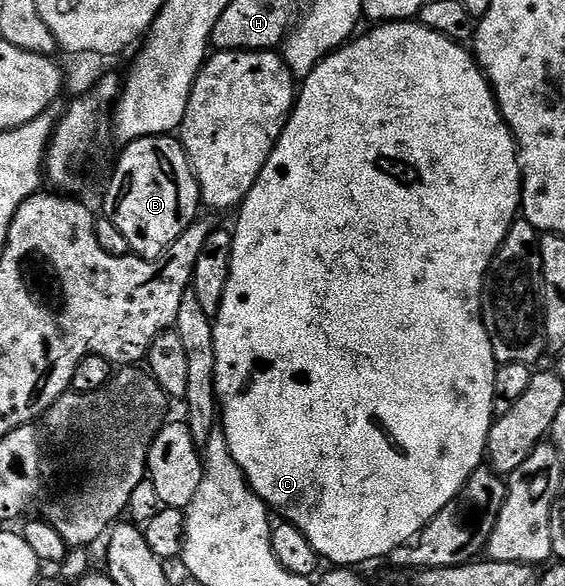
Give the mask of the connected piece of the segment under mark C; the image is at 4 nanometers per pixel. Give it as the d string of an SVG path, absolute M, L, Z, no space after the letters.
M410 19L410 20L408 20L408 21L387 21L387 22L384 22L384 23L381 23L381 24L378 24L378 25L377 25L377 26L376 26L376 27L373 27L373 30L371 30L371 31L370 31L370 33L365 33L365 34L363 34L363 33L364 33L364 32L362 32L362 33L361 33L361 34L360 34L360 35L357 35L357 36L354 36L354 37L353 37L353 38L352 38L352 40L350 40L350 41L349 41L349 42L348 42L348 43L346 43L346 44L344 44L344 45L342 45L342 46L341 46L341 48L339 48L339 49L336 49L336 51L335 51L335 52L334 52L334 53L330 53L330 54L329 54L329 56L328 56L328 57L324 57L324 58L323 58L323 59L322 59L322 60L321 60L321 61L320 61L320 62L319 62L319 64L318 64L318 65L316 65L316 67L314 67L314 68L313 68L313 70L311 70L311 72L310 72L310 73L308 73L308 74L307 74L307 75L306 75L306 76L305 76L305 77L304 77L304 78L303 78L303 84L302 84L302 85L305 85L305 86L303 86L303 87L302 87L302 89L301 89L301 86L300 86L300 89L299 89L299 92L298 92L298 93L297 93L297 94L296 94L296 97L295 97L295 100L294 100L294 102L293 102L293 112L292 112L292 113L290 113L290 114L289 114L289 122L287 122L287 123L286 123L286 124L285 124L285 126L284 126L284 127L283 127L283 131L282 131L282 132L281 132L281 134L280 134L280 135L279 135L279 139L278 139L278 140L277 140L277 142L276 142L276 143L275 143L275 147L274 147L274 148L273 148L273 150L272 150L272 151L271 151L271 155L270 155L270 156L269 156L269 158L268 158L268 159L267 159L267 163L266 163L266 164L265 164L265 166L264 166L264 167L263 167L263 171L259 171L259 179L258 179L258 180L257 180L257 182L256 182L256 183L255 183L255 187L251 187L251 191L250 191L250 192L249 192L249 193L248 193L248 194L247 194L247 195L246 195L246 196L245 196L245 199L244 199L244 201L242 201L242 202L241 202L241 204L240 204L240 206L239 206L239 212L238 212L238 213L237 213L237 214L236 214L236 216L237 216L237 215L238 215L238 217L237 217L237 226L235 226L235 227L234 227L234 226L232 226L232 229L231 229L231 232L232 232L232 234L233 234L233 250L232 250L232 251L231 251L231 271L230 271L230 272L229 272L229 278L228 278L228 279L227 279L227 291L223 291L223 303L222 303L222 304L221 304L221 306L220 306L220 307L219 307L219 311L218 311L218 312L217 312L217 315L216 315L216 317L214 317L214 318L213 318L213 334L214 334L214 335L215 335L215 387L216 387L216 388L217 388L217 391L216 391L216 395L217 395L217 400L218 400L218 402L219 402L219 425L220 425L220 428L221 428L221 429L222 429L222 430L223 430L223 436L225 436L225 438L226 438L226 439L227 439L227 447L231 447L231 455L232 455L232 456L233 456L233 458L234 458L234 459L235 459L235 463L239 463L239 467L240 467L240 468L241 468L241 470L242 470L242 471L243 471L243 475L244 475L244 476L245 476L245 477L246 477L246 478L247 478L247 480L249 480L249 486L250 486L250 487L251 487L251 488L253 488L253 490L254 490L254 491L255 491L255 495L259 495L259 499L260 499L260 500L261 500L261 501L263 501L263 502L265 502L265 504L266 504L266 505L268 505L268 506L269 506L269 508L270 508L270 510L272 510L272 512L273 512L273 513L274 513L274 514L276 514L276 516L277 516L277 513L278 513L278 515L279 515L279 516L278 516L278 518L281 518L281 519L284 519L284 520L286 520L286 521L289 521L289 522L290 522L290 523L291 523L291 524L292 524L292 525L294 525L294 526L295 526L295 527L299 527L299 531L303 531L303 535L307 535L307 540L309 540L309 542L310 542L310 543L311 543L311 547L315 547L315 551L316 551L316 552L317 552L317 554L319 554L319 556L321 556L321 557L322 557L322 558L323 558L323 559L324 559L324 560L325 560L325 561L326 561L326 562L328 562L328 564L329 564L329 565L330 565L330 566L333 566L333 567L362 567L362 566L361 566L361 565L365 565L365 564L367 564L367 563L368 563L368 561L377 561L377 560L379 560L379 559L380 559L380 557L385 557L385 558L388 558L388 557L389 557L389 556L390 556L390 555L391 555L391 554L393 554L393 552L395 552L395 550L397 550L397 548L398 548L398 547L400 547L400 546L401 546L401 545L406 545L406 544L407 544L407 542L409 542L409 541L411 541L411 540L413 540L413 538L414 538L414 537L416 537L416 536L417 536L417 534L419 534L419 533L421 533L421 532L422 532L422 531L423 531L423 527L427 527L427 523L428 523L428 522L429 522L429 521L430 521L430 520L431 520L431 519L435 519L435 515L439 515L439 511L443 511L443 507L447 507L447 503L451 503L451 502L452 502L452 501L456 501L456 500L458 500L458 498L460 498L460 495L461 495L461 489L462 489L462 488L463 488L463 487L464 487L464 486L465 486L465 484L466 484L466 483L467 483L467 479L471 479L471 475L472 475L472 474L473 474L473 473L474 473L474 471L475 471L475 470L477 470L477 469L480 469L480 468L482 468L482 465L483 465L483 462L484 462L484 461L485 461L485 460L486 460L486 457L487 457L487 454L486 454L486 452L485 452L485 448L486 448L486 447L487 447L487 439L488 439L488 438L489 438L489 432L490 432L490 431L491 431L491 427L492 427L492 426L493 426L493 422L494 422L494 420L495 420L495 418L494 418L494 415L493 415L493 404L494 404L494 403L495 403L495 375L496 375L496 374L497 374L497 370L498 370L498 368L499 368L499 366L498 366L498 364L497 364L497 360L496 360L496 359L495 359L495 355L494 355L494 354L493 354L493 348L492 348L492 347L491 347L491 339L490 339L490 338L489 338L489 336L488 336L488 335L487 335L487 327L486 327L486 326L485 326L485 321L484 321L484 319L483 319L483 318L481 318L481 296L483 296L483 295L484 295L484 293L485 293L485 279L486 279L486 277L488 277L488 275L489 275L489 268L490 268L490 267L491 267L491 263L492 263L492 262L493 262L493 256L494 256L494 255L495 255L495 254L497 254L497 252L498 252L498 251L499 251L499 247L500 247L500 246L501 246L501 244L502 244L502 243L503 243L503 239L504 239L504 238L505 238L505 236L506 236L506 235L507 235L507 231L508 231L508 230L509 230L509 228L510 228L510 227L512 227L512 226L513 226L513 223L514 223L514 221L516 221L516 220L518 220L518 217L519 217L519 214L520 214L520 213L521 213L521 158L520 158L520 157L518 157L518 155L517 155L517 141L516 141L516 140L515 140L515 138L513 138L513 132L511 132L511 130L510 130L510 129L509 129L509 125L508 125L508 124L507 124L507 122L506 122L506 121L505 121L505 120L504 120L504 119L503 119L503 115L502 115L502 114L501 114L501 107L500 107L500 105L498 105L498 103L497 103L497 97L496 97L496 96L495 96L495 94L494 94L494 93L493 93L493 87L492 87L492 85L490 85L490 83L489 83L489 81L488 81L488 79L487 79L487 78L486 78L486 77L485 77L485 72L484 72L484 71L482 71L482 70L481 70L481 66L480 66L480 65L478 65L478 64L477 64L477 59L476 59L476 57L474 57L474 56L473 56L473 54L472 54L472 52L470 52L470 50L469 50L469 49L468 49L468 48L466 48L466 46L465 46L465 45L464 45L464 44L462 44L462 42L459 42L459 41L452 41L452 40L451 40L451 39L447 39L447 38L446 38L446 37L444 37L444 36L443 36L443 35L439 35L439 31L431 31L431 30L430 30L430 29L429 29L429 28L428 28L428 27L427 27L427 26L425 26L425 25L422 25L422 24L421 24L421 22L420 22L420 20L417 20L417 19Z

